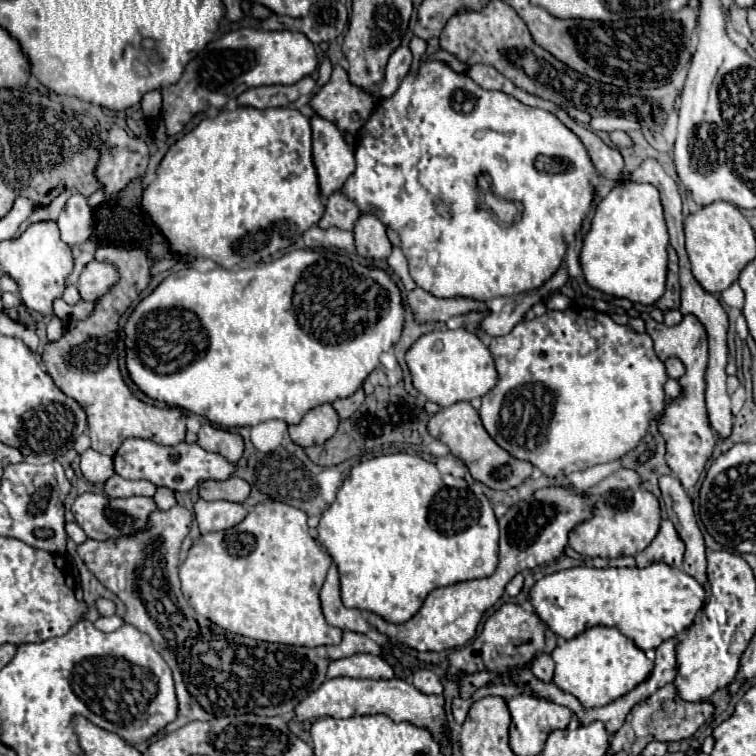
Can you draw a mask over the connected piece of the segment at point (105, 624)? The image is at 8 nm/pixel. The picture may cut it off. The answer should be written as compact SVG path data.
M101 616L99 618L99 630L103 632L113 632L117 628L121 628L125 622L119 616Z

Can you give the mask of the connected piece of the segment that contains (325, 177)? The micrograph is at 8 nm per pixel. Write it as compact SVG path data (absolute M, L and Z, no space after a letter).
M313 114L313 162L319 176L323 198L339 190L355 172L355 154L345 140L345 134L329 120Z

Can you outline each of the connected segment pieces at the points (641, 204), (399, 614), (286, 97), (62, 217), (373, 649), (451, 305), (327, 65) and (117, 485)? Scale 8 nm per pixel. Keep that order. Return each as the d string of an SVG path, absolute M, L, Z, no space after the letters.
M619 182L607 198L597 206L597 212L591 222L591 230L583 240L581 248L581 268L589 282L589 286L617 296L627 298L631 302L653 304L665 292L665 276L667 276L667 246L669 246L669 232L663 214L663 204L659 198L659 190L651 184L637 184L637 182Z
M405 452L357 464L339 488L337 500L323 512L317 530L317 540L339 566L343 604L375 612L395 624L413 618L431 590L463 580L487 578L499 564L499 524L491 504L469 494L465 480L443 476L433 462Z
M305 76L293 86L257 86L249 88L237 98L237 106L251 106L251 108L281 108L295 102L299 96L311 96L315 88L315 80Z
M73 194L65 208L57 218L57 226L61 230L61 240L67 244L69 250L79 248L81 244L93 240L95 236L95 220L93 210L89 208L87 200L81 194Z
M345 632L343 642L337 648L341 648L341 658L345 658L345 654L353 656L353 654L359 654L359 652L367 652L367 654L373 654L373 656L383 654L383 650L377 642L373 642L369 636L359 634L359 632Z
M417 288L415 292L409 294L409 304L415 310L417 322L433 322L441 320L445 322L447 318L455 314L467 314L469 310L485 310L483 302L467 300L467 298L455 298L455 300L445 300L445 298L435 298L433 294Z
M325 58L321 64L319 64L319 78L317 78L317 90L319 88L323 88L327 82L329 82L329 76L331 76L331 70L333 70L333 66L331 66L331 62Z
M115 474L105 482L105 492L111 498L131 498L131 496L153 498L157 492L157 486L149 480L125 480L125 478Z

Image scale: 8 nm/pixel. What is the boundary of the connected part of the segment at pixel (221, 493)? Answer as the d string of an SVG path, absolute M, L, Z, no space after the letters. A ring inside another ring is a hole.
M231 476L225 482L201 482L199 494L203 500L229 500L243 504L249 498L249 484L239 476Z

